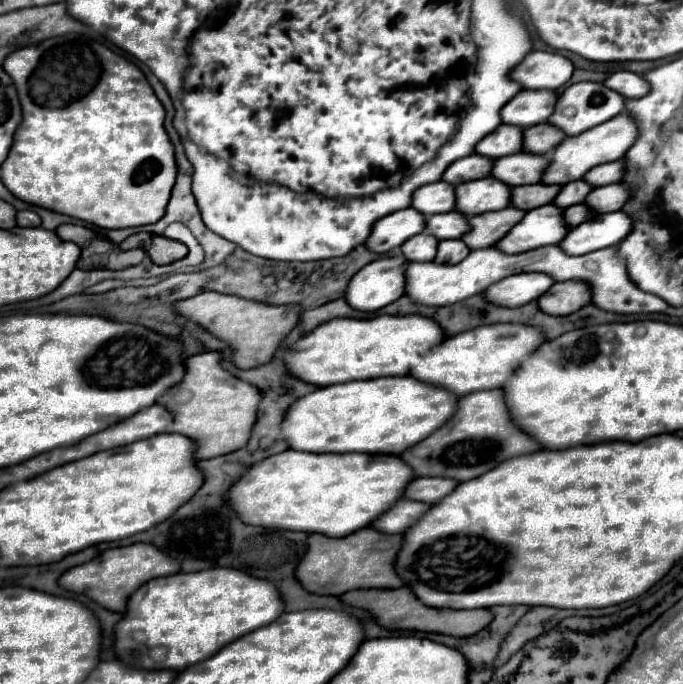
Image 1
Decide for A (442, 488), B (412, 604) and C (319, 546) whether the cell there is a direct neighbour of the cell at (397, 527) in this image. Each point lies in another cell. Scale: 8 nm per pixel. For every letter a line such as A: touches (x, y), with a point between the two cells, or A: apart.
A: touches (417, 500)
B: apart
C: touches (385, 531)

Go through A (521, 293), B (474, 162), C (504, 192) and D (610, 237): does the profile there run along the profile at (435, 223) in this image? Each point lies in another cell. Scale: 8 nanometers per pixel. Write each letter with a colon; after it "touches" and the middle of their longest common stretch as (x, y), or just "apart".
A: apart
B: apart
C: touches (461, 212)
D: apart

